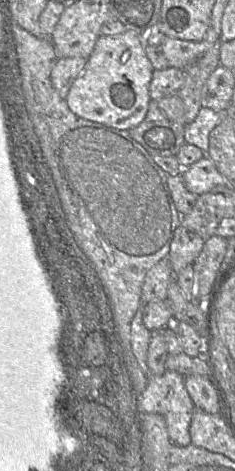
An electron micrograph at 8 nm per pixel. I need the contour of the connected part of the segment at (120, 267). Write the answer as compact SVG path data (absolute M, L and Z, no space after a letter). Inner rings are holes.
M49 92L51 94L51 102L53 102L54 107L46 107L46 108L55 108L56 111L49 112L57 112L58 115L62 115L65 117L51 117L46 116L47 122L45 122L46 128L38 128L35 129L41 145L43 152L49 162L49 165L52 169L53 176L56 182L56 186L58 188L60 198L62 201L62 205L67 216L69 225L75 234L75 237L81 247L85 250L88 256L95 263L99 274L101 275L105 286L111 296L114 311L115 311L115 319L117 322L117 326L119 329L125 359L127 363L127 367L133 382L133 386L135 392L137 394L138 405L141 413L155 413L162 415L167 423L168 433L171 441L178 446L187 446L191 444L190 437L190 423L194 412L194 403L187 391L185 385L185 376L180 374L177 371L166 370L162 375L155 375L149 368L148 365L148 349L150 345L150 341L152 339L152 333L149 329L146 328L143 322L143 309L145 302L142 300L142 288L145 280L145 276L147 272L156 265L160 260L167 258L169 259L169 251L170 245L175 233L175 230L180 226L181 222L181 214L175 207L174 201L172 199L172 195L167 183L167 173L164 172L161 167L159 167L152 156L144 149L136 140L134 140L128 130L120 130L107 125L103 125L97 122L93 122L90 120L81 120L80 118L72 115L69 111L71 111L68 107L68 104L65 98L61 97L58 92Z

